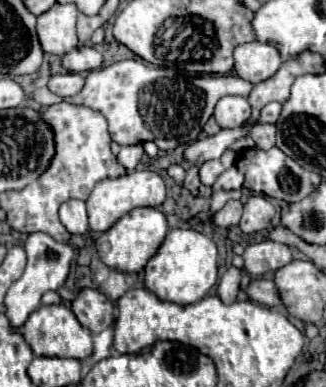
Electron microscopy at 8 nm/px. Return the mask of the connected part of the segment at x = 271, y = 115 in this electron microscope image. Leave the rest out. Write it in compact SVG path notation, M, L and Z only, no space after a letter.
M267 103L261 113L259 113L259 119L257 123L275 123L281 115L281 103Z

